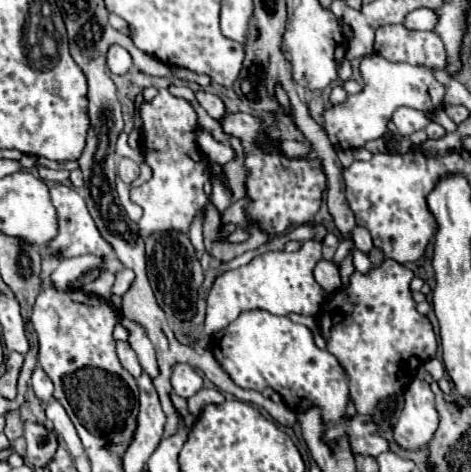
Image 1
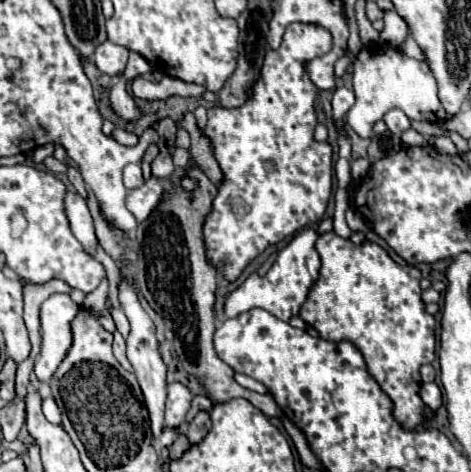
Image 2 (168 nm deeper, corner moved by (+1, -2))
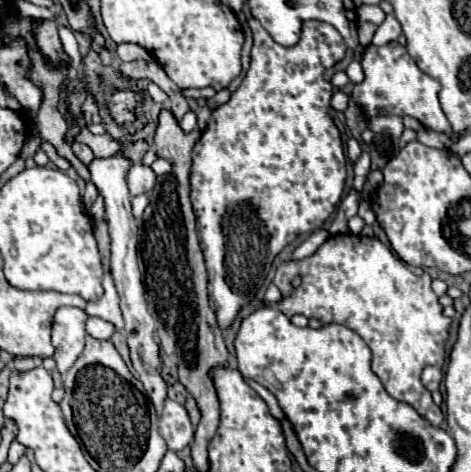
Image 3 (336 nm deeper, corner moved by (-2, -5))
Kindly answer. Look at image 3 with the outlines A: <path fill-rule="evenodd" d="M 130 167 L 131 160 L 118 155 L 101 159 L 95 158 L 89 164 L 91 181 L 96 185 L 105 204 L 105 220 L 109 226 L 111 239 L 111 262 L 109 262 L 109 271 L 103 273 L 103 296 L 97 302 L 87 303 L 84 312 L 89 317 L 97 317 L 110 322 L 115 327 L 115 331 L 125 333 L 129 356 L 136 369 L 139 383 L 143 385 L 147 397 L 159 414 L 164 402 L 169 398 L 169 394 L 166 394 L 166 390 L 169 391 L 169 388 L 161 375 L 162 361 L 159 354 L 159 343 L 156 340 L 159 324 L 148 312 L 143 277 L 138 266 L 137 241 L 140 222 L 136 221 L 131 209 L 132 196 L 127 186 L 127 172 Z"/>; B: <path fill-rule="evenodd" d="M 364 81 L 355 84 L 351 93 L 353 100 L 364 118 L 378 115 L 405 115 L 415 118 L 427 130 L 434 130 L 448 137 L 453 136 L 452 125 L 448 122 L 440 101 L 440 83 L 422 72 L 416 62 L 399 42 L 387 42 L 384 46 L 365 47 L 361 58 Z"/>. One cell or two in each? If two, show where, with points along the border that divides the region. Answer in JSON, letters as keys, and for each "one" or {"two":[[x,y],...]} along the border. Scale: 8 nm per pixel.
{"A":{"two":[[109,271],[119,297],[119,308],[124,322],[124,331]]},"B":"one"}

